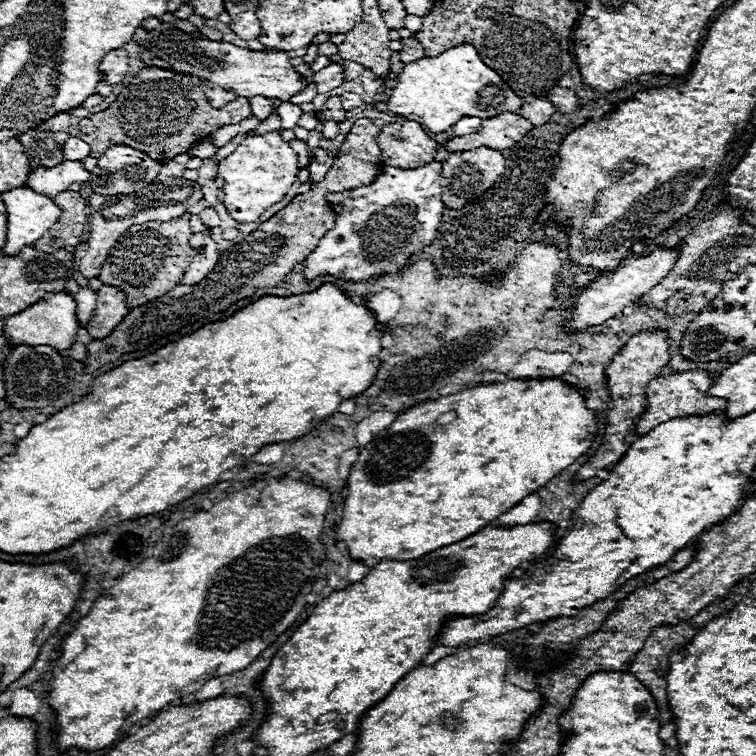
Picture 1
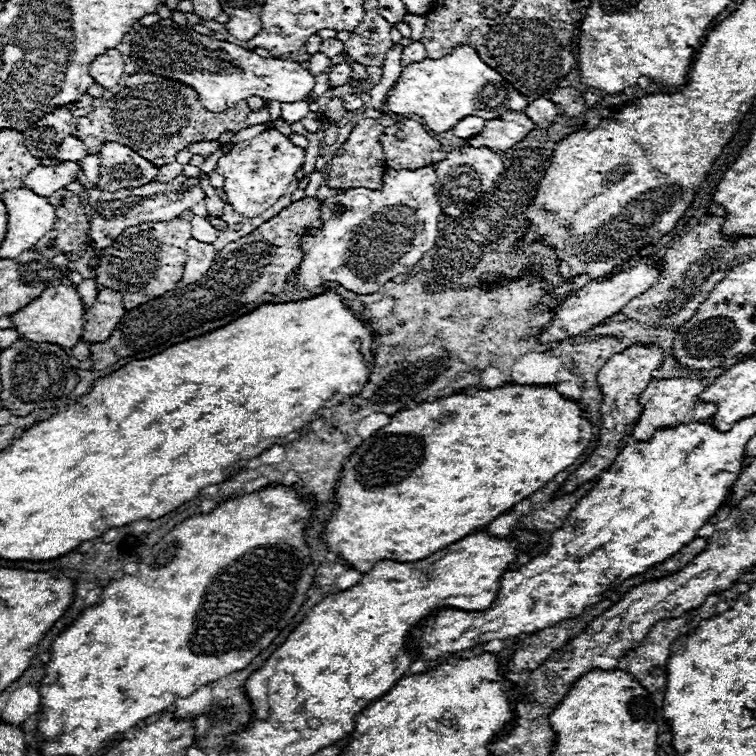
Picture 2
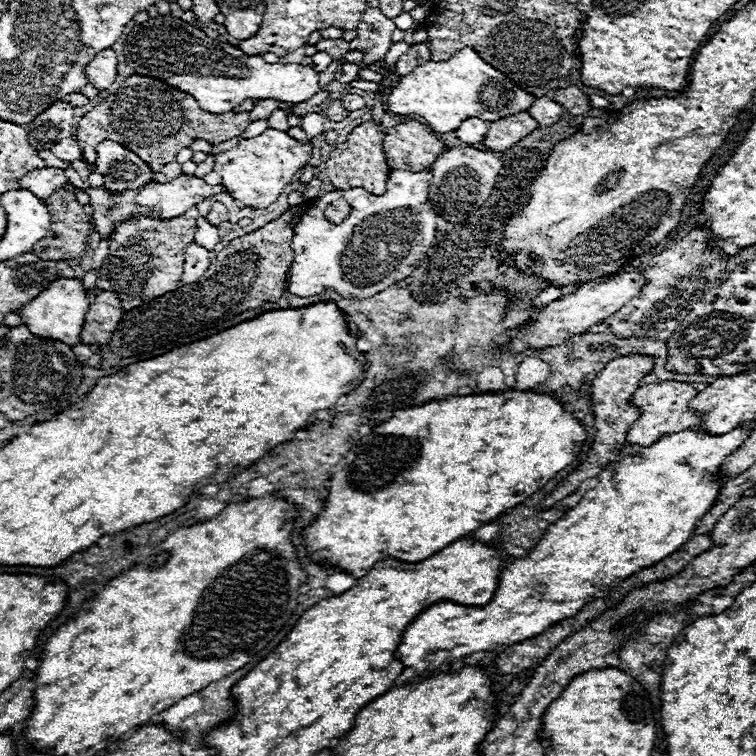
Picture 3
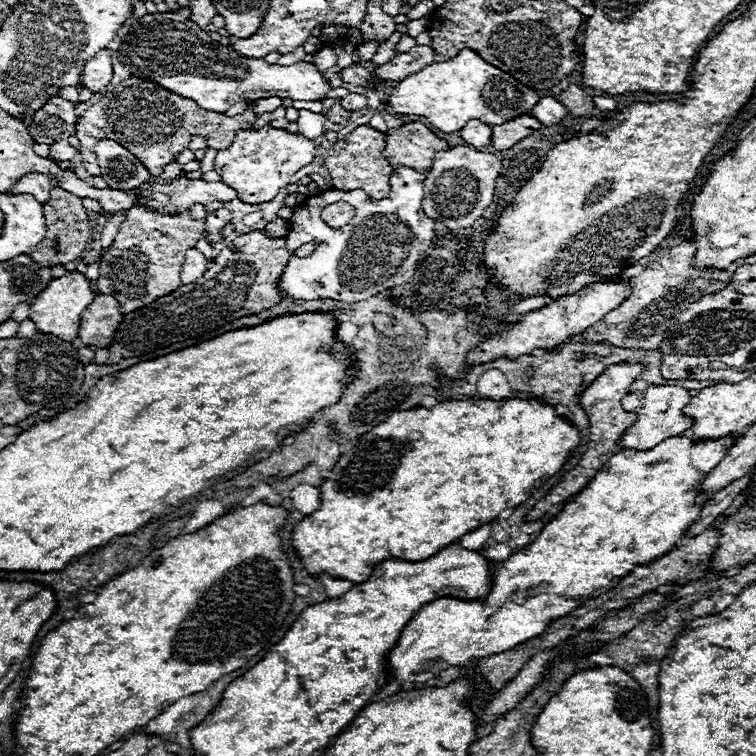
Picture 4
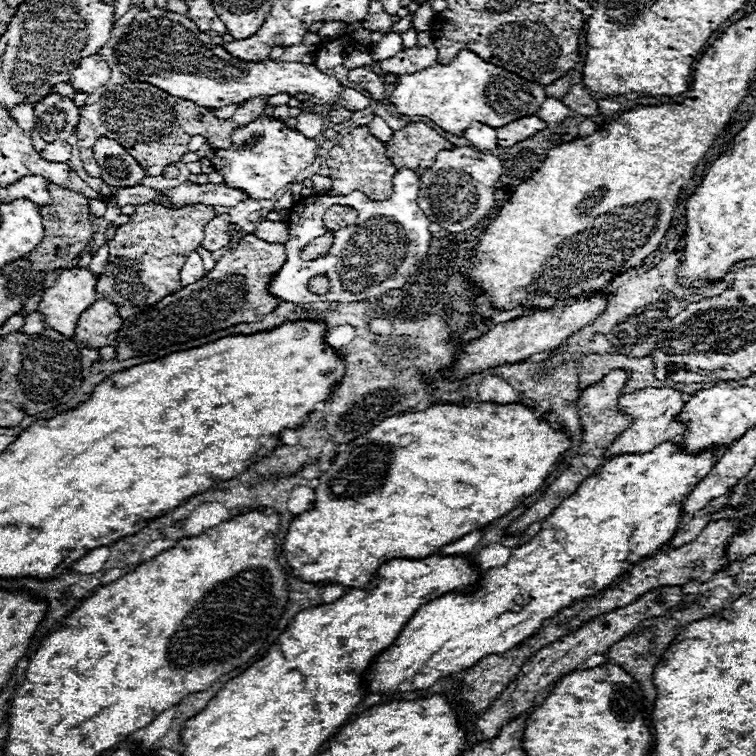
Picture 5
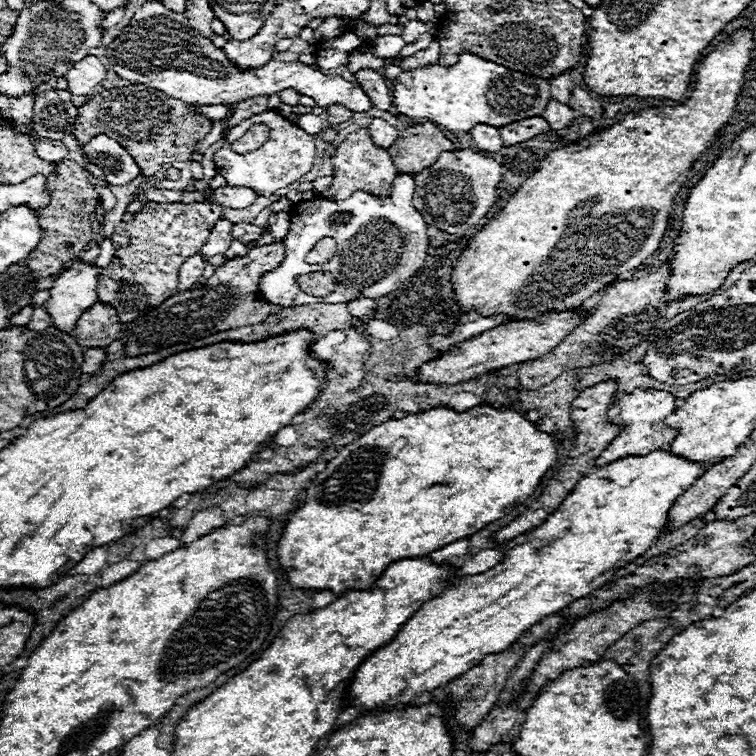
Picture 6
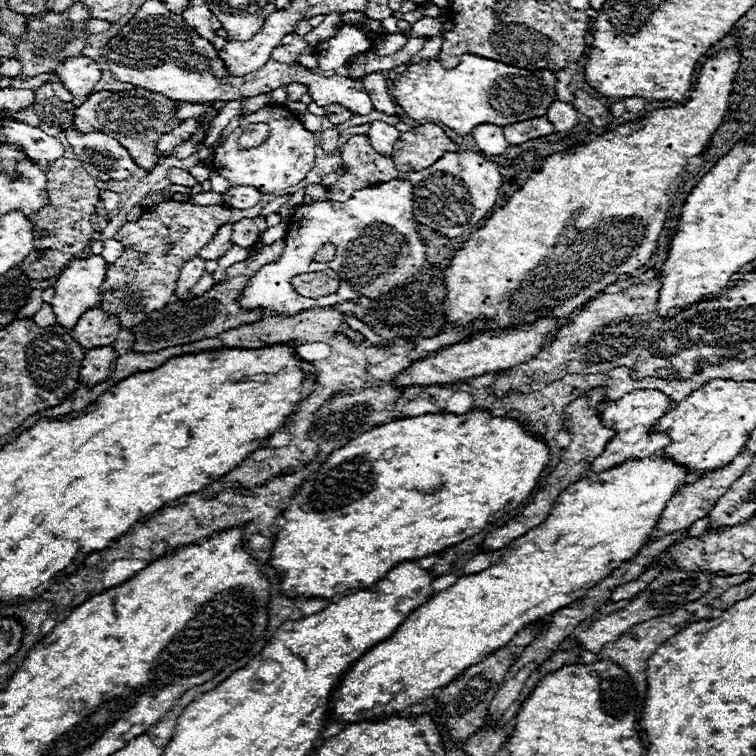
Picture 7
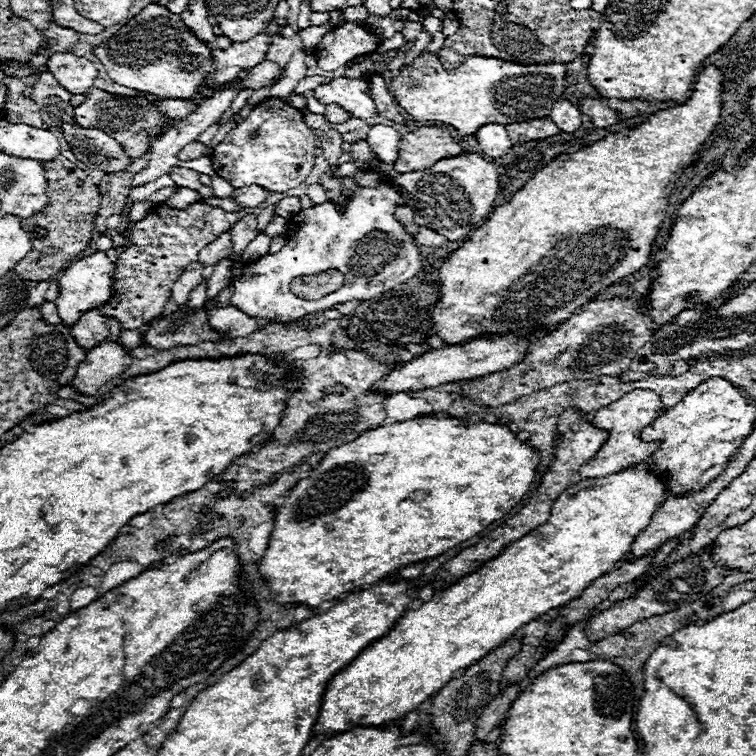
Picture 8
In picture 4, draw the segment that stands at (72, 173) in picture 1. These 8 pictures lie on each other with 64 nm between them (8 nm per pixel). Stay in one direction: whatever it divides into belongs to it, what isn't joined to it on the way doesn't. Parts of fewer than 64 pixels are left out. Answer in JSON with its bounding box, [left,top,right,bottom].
[12,174,58,204]

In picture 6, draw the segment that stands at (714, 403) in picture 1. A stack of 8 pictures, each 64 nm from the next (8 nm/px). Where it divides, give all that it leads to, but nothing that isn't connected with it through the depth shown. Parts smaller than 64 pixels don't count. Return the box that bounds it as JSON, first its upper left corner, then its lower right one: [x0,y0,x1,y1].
[596,390,676,468]

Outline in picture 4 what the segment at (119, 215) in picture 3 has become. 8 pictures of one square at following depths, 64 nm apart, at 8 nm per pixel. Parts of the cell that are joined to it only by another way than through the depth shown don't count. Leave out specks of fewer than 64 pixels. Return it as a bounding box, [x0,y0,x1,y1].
[134,176,236,214]

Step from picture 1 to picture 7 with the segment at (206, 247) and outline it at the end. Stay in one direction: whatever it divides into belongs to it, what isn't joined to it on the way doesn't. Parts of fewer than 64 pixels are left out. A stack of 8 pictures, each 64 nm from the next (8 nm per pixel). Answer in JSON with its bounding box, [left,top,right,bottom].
[174,256,204,298]

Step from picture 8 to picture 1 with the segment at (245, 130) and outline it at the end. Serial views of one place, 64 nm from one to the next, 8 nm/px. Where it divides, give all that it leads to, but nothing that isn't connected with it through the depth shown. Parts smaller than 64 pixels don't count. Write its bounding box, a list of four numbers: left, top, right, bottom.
[218,132,298,224]

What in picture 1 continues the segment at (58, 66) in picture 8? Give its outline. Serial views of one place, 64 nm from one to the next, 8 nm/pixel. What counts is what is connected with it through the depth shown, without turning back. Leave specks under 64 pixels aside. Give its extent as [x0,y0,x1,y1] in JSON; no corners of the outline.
[100,50,128,84]

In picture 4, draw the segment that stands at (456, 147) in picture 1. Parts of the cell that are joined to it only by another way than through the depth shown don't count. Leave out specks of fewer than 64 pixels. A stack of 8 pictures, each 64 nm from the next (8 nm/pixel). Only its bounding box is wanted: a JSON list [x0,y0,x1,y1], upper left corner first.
[490,114,542,150]

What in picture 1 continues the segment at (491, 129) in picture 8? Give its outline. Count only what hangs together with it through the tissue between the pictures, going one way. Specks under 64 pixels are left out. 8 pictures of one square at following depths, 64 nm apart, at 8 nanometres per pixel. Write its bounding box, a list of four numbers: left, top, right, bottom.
[450,116,480,136]

